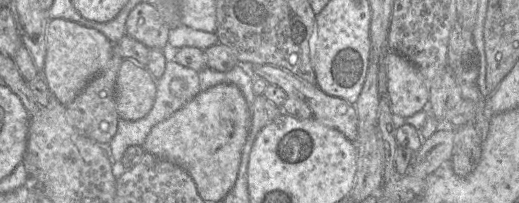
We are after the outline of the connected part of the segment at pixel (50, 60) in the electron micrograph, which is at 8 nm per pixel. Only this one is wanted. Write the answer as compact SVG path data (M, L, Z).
M61 18L50 19L46 35L46 58L42 77L55 99L67 106L102 72L113 54L113 44L100 31Z

